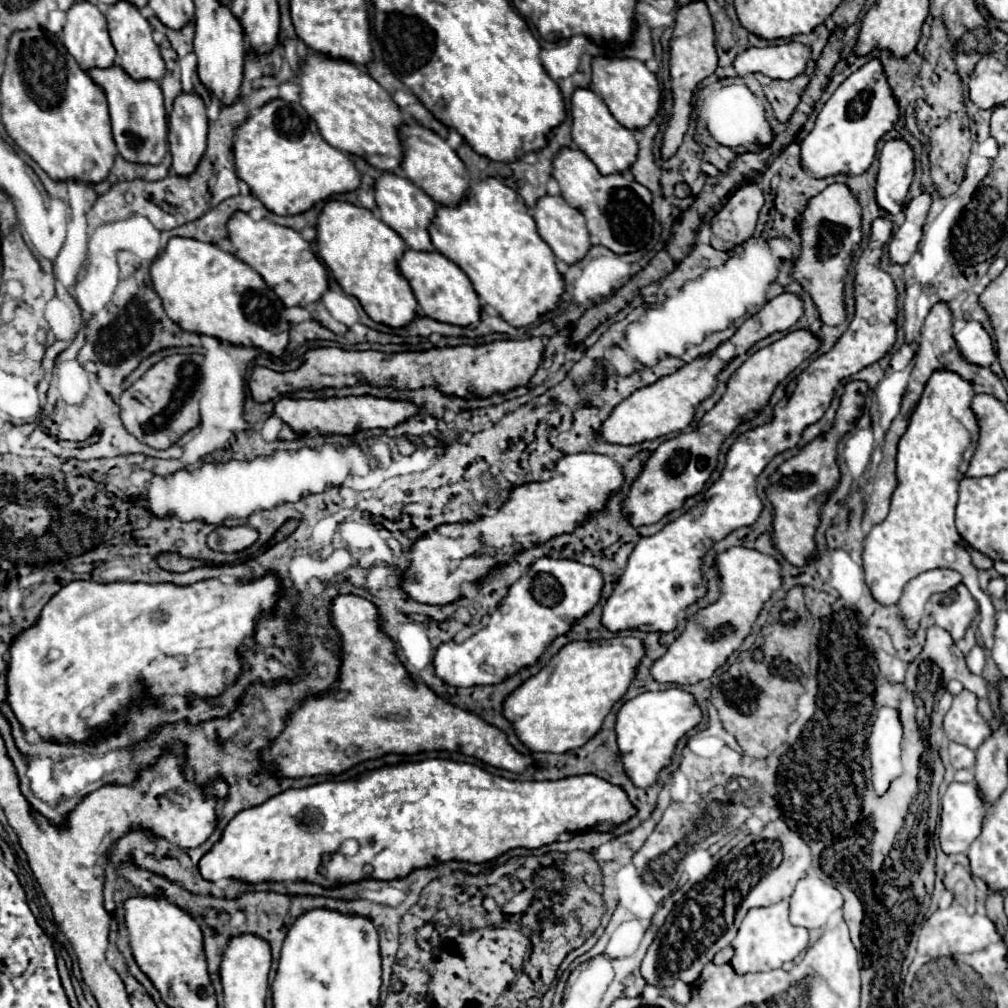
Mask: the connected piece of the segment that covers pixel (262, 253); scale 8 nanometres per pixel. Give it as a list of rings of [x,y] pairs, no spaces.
[[[235,211],[227,221],[229,241],[235,247],[235,257],[243,263],[247,263],[251,269],[255,269],[263,281],[269,285],[269,289],[275,291],[275,295],[281,299],[285,307],[305,307],[321,299],[321,295],[327,291],[327,269],[319,259],[303,261],[299,257],[301,251],[309,251],[311,245],[291,227],[283,227],[277,223],[271,223],[267,219],[253,221],[247,213]]]

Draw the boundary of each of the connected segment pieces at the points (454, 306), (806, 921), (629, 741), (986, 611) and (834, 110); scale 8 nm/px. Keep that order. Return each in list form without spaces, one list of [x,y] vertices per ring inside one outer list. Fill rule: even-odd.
[[[407,249],[399,261],[399,269],[409,281],[423,315],[443,323],[455,323],[455,325],[467,325],[467,327],[473,327],[479,321],[481,299],[475,293],[469,277],[439,251]]]
[[[807,875],[797,883],[789,903],[791,923],[815,929],[823,927],[827,919],[843,907],[843,895],[833,885]]]
[[[677,687],[657,693],[647,691],[625,701],[615,719],[615,733],[625,775],[633,781],[633,785],[651,787],[657,781],[657,773],[671,763],[671,753],[677,741],[699,721],[701,709],[695,697]]]
[[[935,371],[925,385],[919,405],[915,407],[909,427],[899,439],[897,449],[897,487],[891,497],[891,509],[883,523],[875,525],[865,537],[863,545],[863,571],[871,595],[881,605],[895,605],[907,581],[929,569],[949,569],[945,559],[947,551],[955,553],[953,569],[957,569],[971,595],[979,605],[979,631],[985,649],[993,647],[993,621],[995,607],[979,589],[977,569],[971,565],[971,557],[965,547],[959,545],[959,533],[955,529],[955,505],[959,479],[965,475],[967,459],[971,459],[979,427],[971,413],[973,385],[951,371]]]
[[[871,59],[841,83],[819,111],[813,131],[801,141],[801,169],[811,171],[821,179],[865,173],[875,157],[877,141],[893,129],[897,119],[897,103],[891,95],[881,65],[877,59]]]

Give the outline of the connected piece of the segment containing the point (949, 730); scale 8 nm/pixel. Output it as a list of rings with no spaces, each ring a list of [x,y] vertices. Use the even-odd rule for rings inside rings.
[[[963,689],[953,699],[951,709],[945,715],[945,733],[951,741],[977,749],[985,737],[991,735],[991,727],[977,711],[977,697]]]

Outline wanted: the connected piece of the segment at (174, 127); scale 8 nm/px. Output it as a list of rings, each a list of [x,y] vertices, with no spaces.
[[[193,91],[179,93],[175,97],[173,111],[169,113],[169,149],[173,155],[173,167],[171,167],[173,173],[189,175],[197,167],[197,163],[207,147],[207,125],[209,125],[209,121],[207,121],[207,109],[205,109],[203,99]]]

